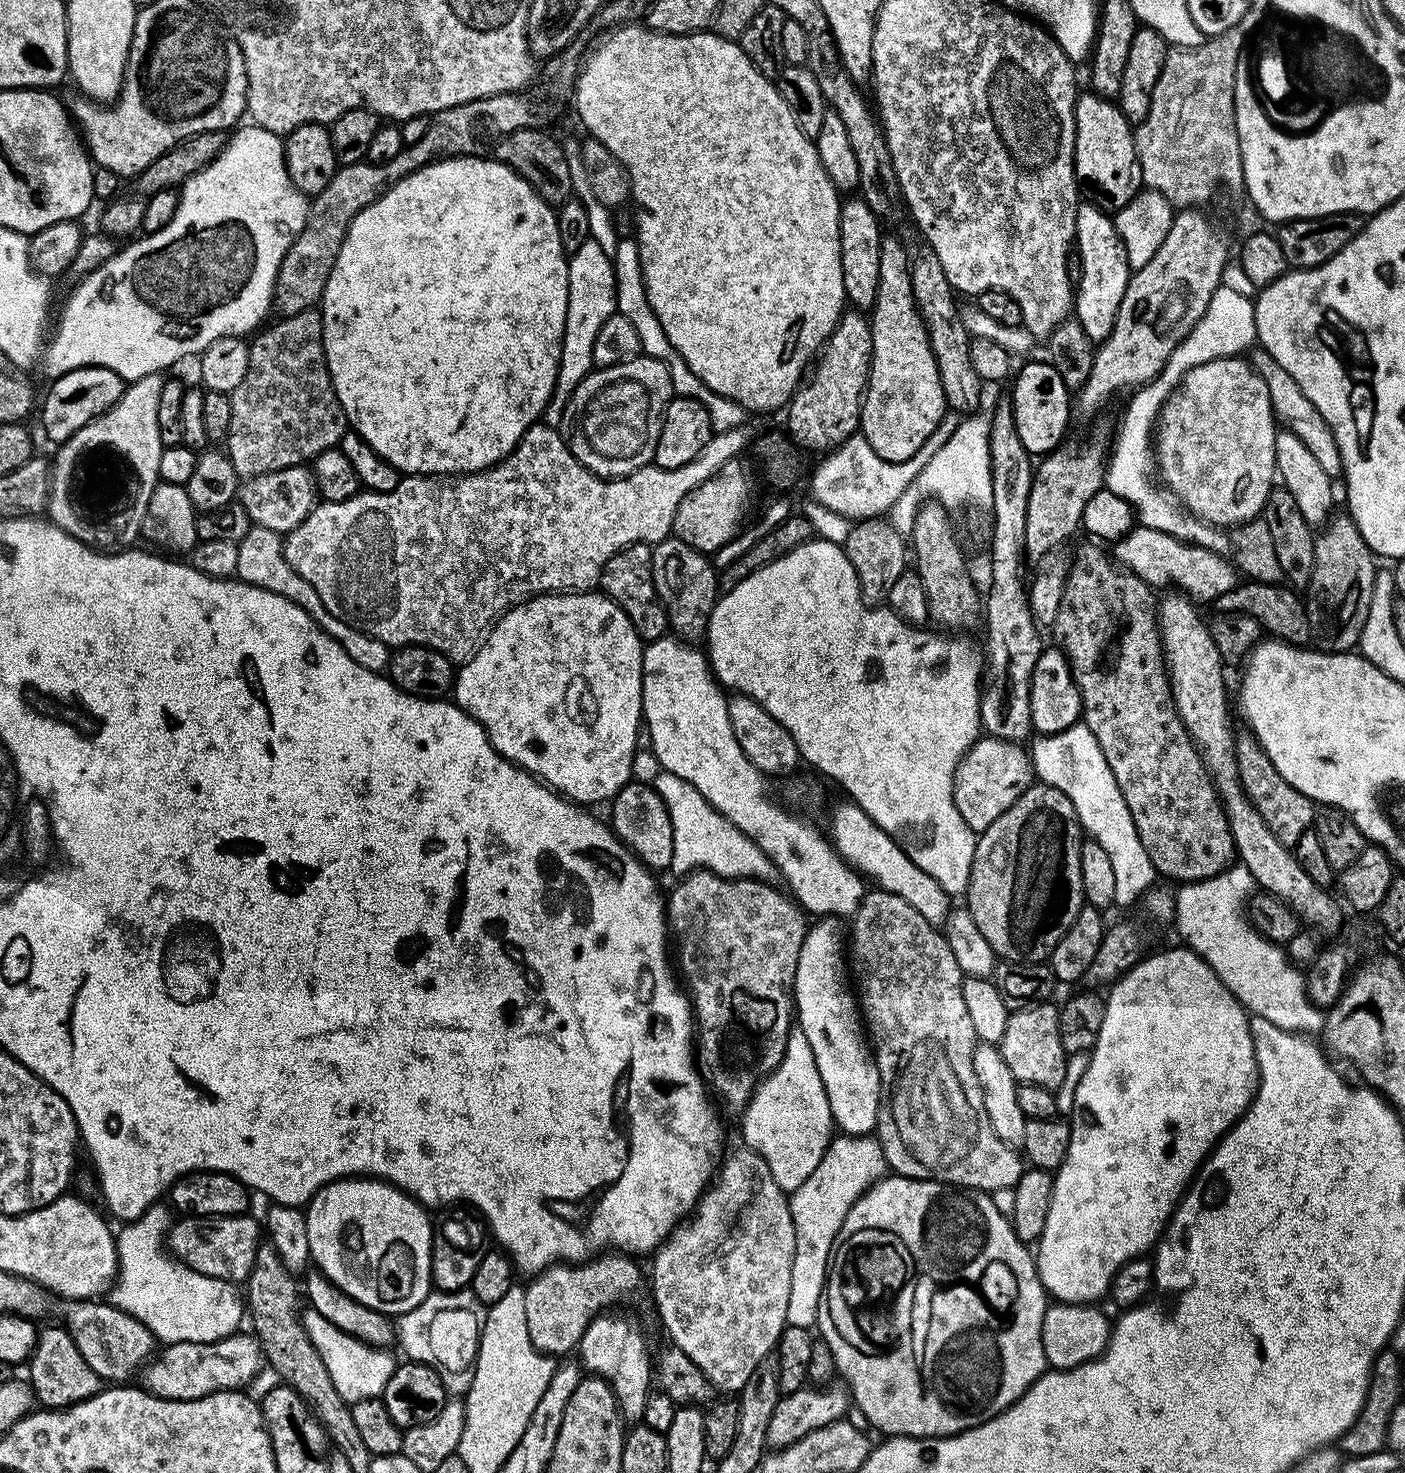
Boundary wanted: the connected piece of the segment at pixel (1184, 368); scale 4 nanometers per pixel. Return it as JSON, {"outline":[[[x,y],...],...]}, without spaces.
{"outline":[[[1218,287],[1214,290],[1210,306],[1206,306],[1206,314],[1197,322],[1194,330],[1190,330],[1190,334],[1174,350],[1174,354],[1170,354],[1160,375],[1131,393],[1132,401],[1124,412],[1120,433],[1117,436],[1115,433],[1114,443],[1106,461],[1106,487],[1118,494],[1118,498],[1126,498],[1126,502],[1132,504],[1143,527],[1162,530],[1174,538],[1184,540],[1188,544],[1197,544],[1206,550],[1221,554],[1231,553],[1232,542],[1223,527],[1199,520],[1177,500],[1176,495],[1165,490],[1154,479],[1154,429],[1160,407],[1168,401],[1169,394],[1180,385],[1180,379],[1190,369],[1223,356],[1239,357],[1244,353],[1242,351],[1248,347],[1251,349],[1256,343],[1256,305],[1253,297],[1243,296],[1236,288]]]}

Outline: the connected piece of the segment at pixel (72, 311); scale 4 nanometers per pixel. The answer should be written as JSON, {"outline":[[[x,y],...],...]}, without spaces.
{"outline":[[[237,127],[227,137],[224,149],[210,166],[203,168],[199,174],[190,177],[182,185],[179,189],[179,204],[176,213],[164,229],[133,239],[129,243],[133,243],[129,248],[121,247],[116,256],[111,257],[100,269],[85,276],[72,288],[73,292],[69,294],[68,301],[64,304],[64,313],[60,316],[60,325],[57,326],[56,333],[53,334],[52,341],[49,342],[48,349],[44,352],[44,368],[49,372],[49,377],[64,376],[67,372],[73,372],[79,368],[109,368],[114,370],[114,374],[118,374],[125,382],[164,374],[167,373],[167,368],[174,367],[179,360],[184,360],[187,356],[199,357],[200,353],[206,350],[206,346],[210,346],[210,342],[223,336],[247,337],[249,334],[255,333],[269,319],[269,317],[267,318],[268,311],[274,308],[279,267],[282,266],[283,258],[286,257],[291,244],[295,242],[296,236],[304,228],[310,200],[304,193],[296,189],[286,170],[284,140],[265,128],[244,127]]]}

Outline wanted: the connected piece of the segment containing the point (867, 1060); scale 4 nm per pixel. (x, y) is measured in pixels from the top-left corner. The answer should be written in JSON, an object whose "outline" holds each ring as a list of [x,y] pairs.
{"outline":[[[820,918],[815,922],[817,922],[817,924],[815,925],[813,923],[805,934],[804,941],[802,942],[802,950],[798,954],[798,966],[796,967],[796,978],[794,981],[794,1016],[798,1021],[798,1027],[806,1034],[806,1042],[810,1042],[810,1050],[814,1050],[814,1063],[818,1066],[818,1074],[822,1074],[822,1086],[826,1090],[826,1098],[830,1102],[830,1114],[832,1115],[833,1125],[845,1136],[867,1136],[875,1133],[876,1115],[880,1112],[880,1101],[882,1099],[882,1089],[880,1087],[881,1069],[877,1068],[873,1049],[866,1039],[866,1028],[862,1023],[862,1012],[858,1007],[858,1000],[854,995],[853,985],[850,983],[850,972],[846,967],[845,933],[844,936],[840,933],[840,928],[836,925],[839,923],[837,923],[835,919]]]}

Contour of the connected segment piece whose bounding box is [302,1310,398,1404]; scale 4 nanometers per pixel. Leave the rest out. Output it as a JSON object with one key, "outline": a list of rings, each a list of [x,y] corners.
{"outline":[[[313,1310],[305,1311],[302,1319],[310,1342],[314,1342],[314,1350],[322,1354],[322,1362],[326,1362],[330,1379],[345,1401],[353,1404],[366,1398],[378,1398],[383,1395],[387,1382],[398,1367],[397,1361],[393,1360],[387,1349],[376,1349],[362,1343],[352,1335],[338,1330],[338,1326],[331,1325],[326,1318],[322,1318]]]}

